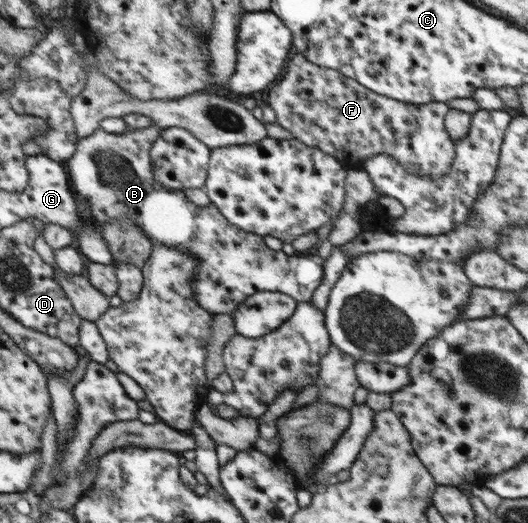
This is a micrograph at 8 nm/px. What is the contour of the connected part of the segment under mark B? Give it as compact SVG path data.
M151 125L142 129L130 128L127 133L123 134L109 133L108 131L104 131L99 128L97 131L93 132L93 134L79 138L76 144L76 152L70 159L68 159L68 180L71 183L72 190L76 194L83 196L83 198L89 202L89 208L91 208L93 211L91 218L93 218L93 221L97 222L96 226L103 228L106 224L105 222L109 222L112 219L121 221L124 217L126 217L127 219L132 219L133 222L135 222L134 224L145 234L146 238L149 238L149 241L152 243L152 245L161 244L167 246L168 248L182 251L183 253L190 252L191 255L195 256L195 258L199 260L199 263L197 263L197 269L195 269L195 277L193 277L193 281L191 281L191 286L193 286L193 294L195 294L196 302L199 303L200 308L203 308L211 315L232 313L238 309L238 305L241 302L244 302L249 296L254 295L256 291L280 292L285 294L287 298L294 300L296 303L312 301L313 293L323 278L323 268L325 264L325 261L314 250L293 256L284 254L282 251L275 252L275 250L271 250L271 248L268 248L265 245L263 237L244 232L243 230L235 227L233 224L230 224L231 222L227 221L213 204L205 207L196 206L196 204L192 203L192 200L185 195L185 192L181 190L171 190L165 186L162 186L159 182L156 182L156 178L154 178L155 167L152 164L153 160L151 157L151 148L152 145L155 144L156 140L161 136L161 132L164 132L161 126L155 125Z

